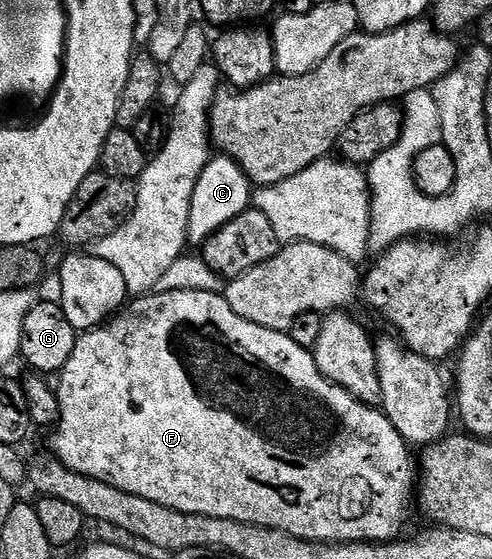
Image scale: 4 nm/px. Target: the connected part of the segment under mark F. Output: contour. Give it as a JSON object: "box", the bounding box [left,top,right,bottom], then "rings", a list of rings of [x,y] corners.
{"box":[50,291,417,543],"rings":[[[160,291],[148,293],[135,298],[126,304],[114,317],[107,320],[102,327],[93,331],[84,331],[76,338],[73,357],[64,365],[61,372],[61,389],[59,397],[59,421],[57,426],[50,432],[50,454],[61,461],[73,471],[85,477],[93,477],[97,481],[105,481],[105,485],[113,485],[125,493],[133,493],[137,497],[145,497],[145,501],[153,501],[157,505],[165,505],[174,511],[200,515],[201,517],[215,517],[217,519],[232,519],[238,523],[252,523],[254,527],[268,527],[274,531],[284,531],[286,535],[292,535],[298,539],[307,539],[311,543],[390,543],[400,538],[399,530],[407,519],[407,510],[413,507],[413,500],[417,495],[417,463],[411,460],[412,448],[397,433],[397,429],[390,423],[386,415],[379,407],[370,407],[361,401],[357,401],[345,389],[333,385],[317,369],[317,361],[310,350],[301,348],[290,339],[287,331],[274,331],[265,329],[261,325],[253,325],[253,321],[245,321],[245,317],[237,317],[229,305],[226,294],[201,293],[200,291]]]}

